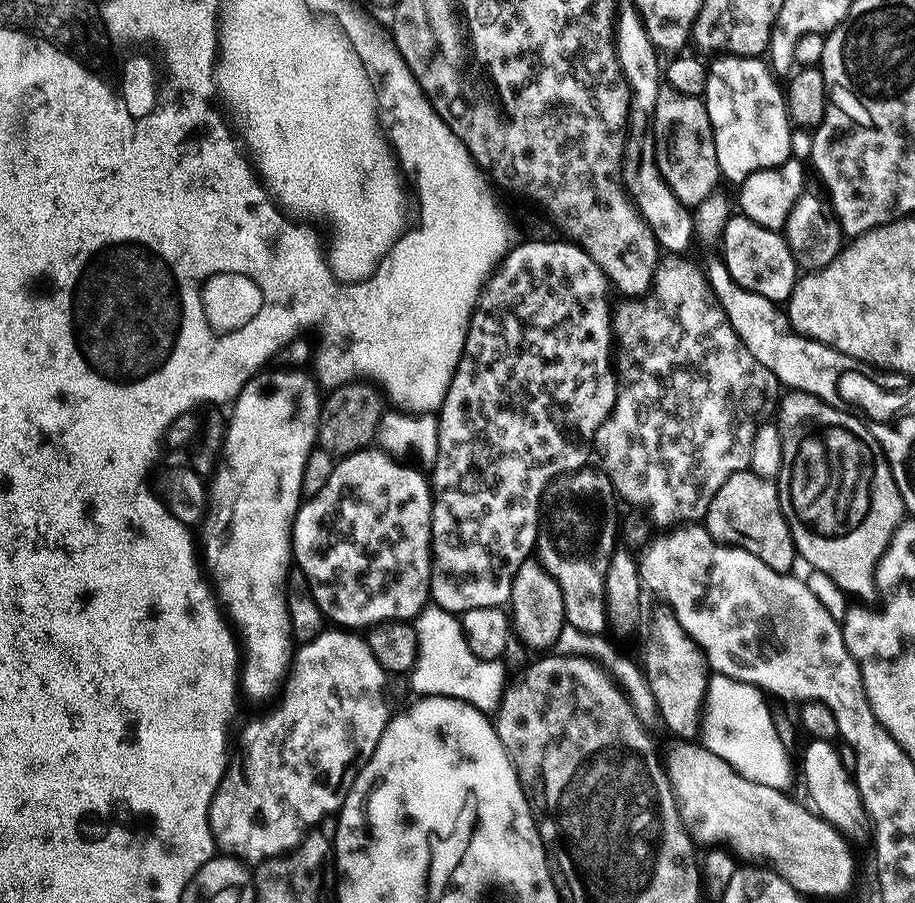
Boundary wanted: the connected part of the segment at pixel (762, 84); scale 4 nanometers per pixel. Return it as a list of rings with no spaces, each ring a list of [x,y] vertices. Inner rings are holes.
[[[716,58],[708,71],[708,82],[702,95],[704,106],[709,112],[716,140],[717,160],[721,175],[733,180],[738,186],[750,174],[763,168],[779,168],[792,156],[791,134],[793,125],[788,118],[788,106],[785,93],[776,85],[777,77],[770,71],[769,65],[760,58]]]

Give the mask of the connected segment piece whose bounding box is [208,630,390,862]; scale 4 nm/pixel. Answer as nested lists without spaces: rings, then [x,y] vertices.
[[[325,630],[320,635],[314,637],[310,643],[300,644],[295,649],[294,659],[286,677],[286,685],[282,690],[284,701],[269,716],[264,717],[262,720],[252,720],[244,728],[244,757],[240,760],[240,764],[244,769],[234,769],[235,767],[233,767],[221,779],[218,790],[212,794],[210,810],[208,811],[208,821],[210,822],[210,830],[212,831],[215,847],[223,855],[235,856],[241,862],[249,862],[248,860],[259,862],[269,860],[275,856],[282,856],[284,853],[292,851],[299,844],[305,832],[315,829],[319,825],[316,824],[319,820],[326,819],[331,812],[332,815],[339,813],[341,806],[344,805],[344,799],[348,796],[348,791],[352,788],[354,778],[360,772],[360,767],[372,757],[374,750],[378,746],[378,742],[382,738],[384,728],[390,719],[388,704],[384,701],[385,670],[382,666],[378,666],[374,654],[370,654],[367,639],[363,635],[353,634],[348,630],[332,631],[336,632]]]

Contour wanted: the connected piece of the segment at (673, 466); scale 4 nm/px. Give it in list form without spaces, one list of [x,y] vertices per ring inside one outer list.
[[[672,254],[661,259],[654,277],[654,290],[639,298],[621,299],[621,304],[614,308],[612,316],[612,335],[614,337],[614,371],[616,374],[616,401],[606,419],[598,426],[594,437],[594,448],[600,451],[604,459],[603,467],[606,469],[609,478],[612,479],[612,486],[616,489],[616,495],[621,501],[624,500],[633,509],[639,510],[655,527],[660,530],[672,530],[677,526],[688,526],[693,522],[700,522],[708,515],[708,507],[718,494],[722,482],[730,478],[735,472],[749,471],[752,462],[752,447],[756,438],[758,421],[768,403],[775,401],[778,396],[778,381],[750,350],[738,338],[734,326],[730,326],[724,307],[720,305],[720,297],[708,285],[704,272],[692,260],[683,260],[684,256]]]

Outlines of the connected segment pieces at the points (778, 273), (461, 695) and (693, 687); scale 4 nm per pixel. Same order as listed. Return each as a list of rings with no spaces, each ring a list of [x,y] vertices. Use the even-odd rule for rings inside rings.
[[[729,219],[722,237],[722,245],[724,244],[722,264],[724,268],[732,264],[727,275],[747,292],[760,288],[760,294],[768,292],[768,300],[780,302],[789,295],[788,272],[798,272],[798,267],[794,257],[788,260],[792,255],[791,251],[788,248],[780,248],[781,242],[785,241],[784,236],[776,240],[776,244],[772,244],[772,231],[773,229],[758,226],[752,220]]]
[[[427,605],[412,625],[417,641],[416,662],[410,672],[415,695],[454,697],[474,705],[485,714],[495,713],[506,687],[503,663],[477,658],[466,642],[461,619],[436,605]]]
[[[661,606],[652,616],[652,637],[644,648],[642,668],[657,700],[663,727],[672,731],[676,738],[695,737],[700,730],[704,691],[708,688],[710,669],[704,659],[704,651],[692,641],[667,606]]]

